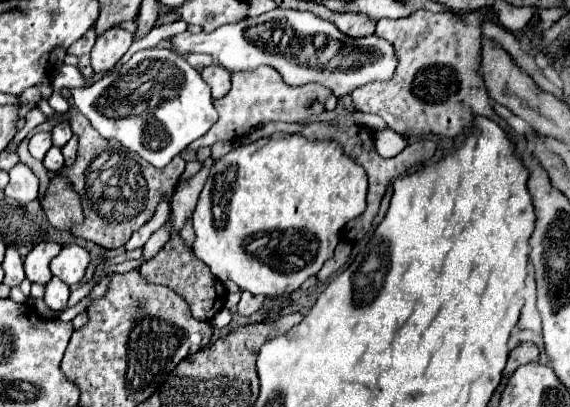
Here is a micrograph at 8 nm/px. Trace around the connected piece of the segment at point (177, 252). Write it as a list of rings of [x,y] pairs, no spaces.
[[[172,235],[170,243],[154,259],[146,261],[144,265],[146,265],[146,275],[144,275],[146,281],[170,287],[178,295],[184,293],[184,301],[188,303],[194,319],[198,321],[210,321],[226,303],[224,283],[210,273],[210,269],[194,255],[194,251],[178,235]]]

